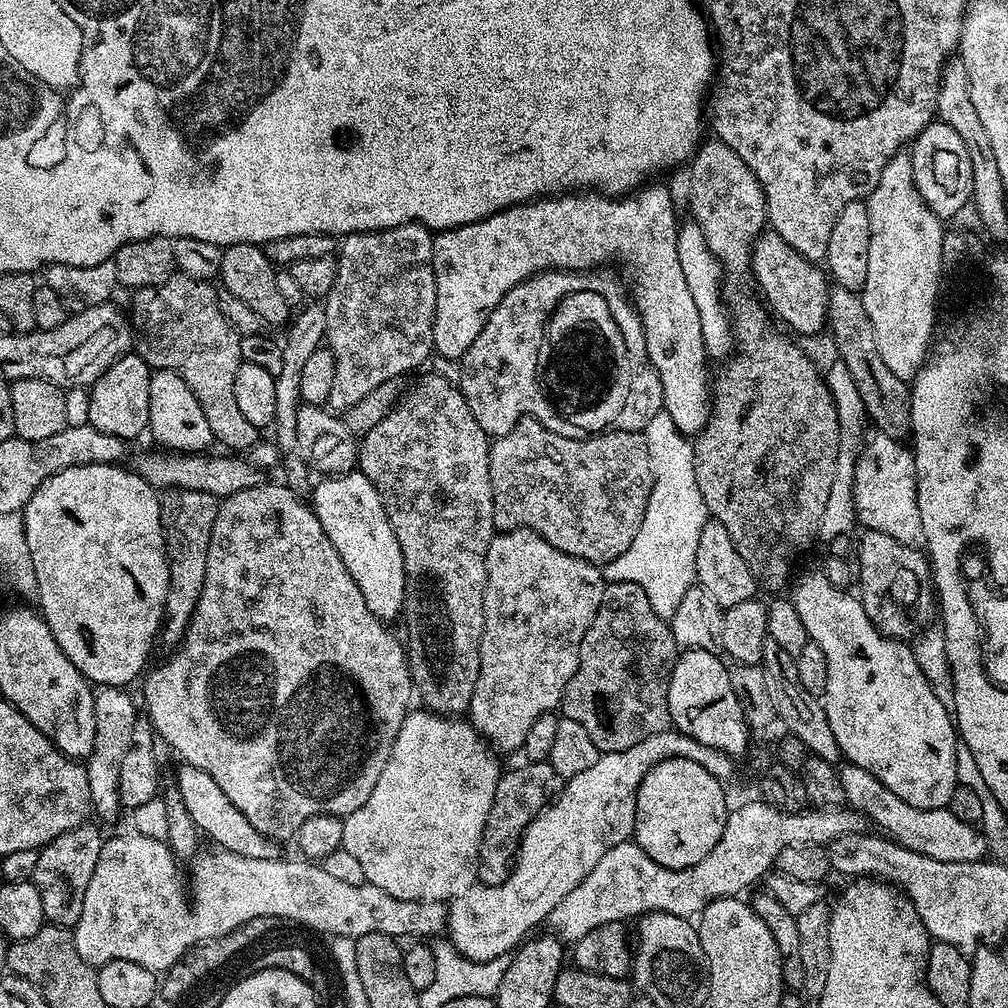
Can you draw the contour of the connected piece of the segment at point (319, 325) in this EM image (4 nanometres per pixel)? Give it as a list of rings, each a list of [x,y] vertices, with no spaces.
[[[308,302],[299,309],[300,313],[291,317],[290,323],[287,325],[288,337],[282,340],[282,374],[275,376],[276,378],[276,418],[274,421],[274,429],[276,428],[276,437],[274,443],[281,453],[292,454],[296,450],[297,435],[294,431],[298,422],[298,409],[301,406],[300,391],[298,385],[302,378],[302,370],[310,354],[314,354],[316,348],[321,347],[325,343],[324,331],[328,328],[328,312],[323,308],[323,303]]]

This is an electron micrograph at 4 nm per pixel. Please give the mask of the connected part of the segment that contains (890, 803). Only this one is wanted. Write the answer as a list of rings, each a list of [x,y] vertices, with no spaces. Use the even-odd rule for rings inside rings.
[[[844,762],[839,765],[838,771],[845,801],[868,817],[873,825],[877,824],[880,827],[877,829],[894,843],[918,854],[938,858],[942,862],[974,862],[985,859],[988,843],[977,825],[960,822],[948,808],[919,808],[910,806],[910,802],[902,802],[898,794],[886,790],[886,786],[882,786],[882,782],[874,778],[874,774],[862,770],[862,766]]]

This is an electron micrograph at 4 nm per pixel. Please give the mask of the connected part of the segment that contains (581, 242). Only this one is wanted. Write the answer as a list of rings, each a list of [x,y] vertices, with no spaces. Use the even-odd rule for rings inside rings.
[[[667,183],[647,184],[637,188],[634,195],[619,198],[606,196],[603,192],[573,190],[563,198],[529,200],[527,204],[515,204],[513,208],[473,224],[436,232],[432,242],[436,279],[436,312],[432,327],[435,355],[452,362],[461,360],[470,342],[474,342],[482,326],[486,326],[486,318],[496,309],[498,302],[502,302],[505,294],[522,281],[542,272],[587,272],[608,266],[611,260],[625,260],[628,264],[636,264],[632,280],[636,283],[636,304],[640,307],[640,324],[644,327],[642,342],[648,351],[648,361],[662,382],[664,408],[670,418],[674,418],[674,426],[678,426],[680,432],[701,432],[710,415],[710,357],[703,342],[698,309],[679,265],[678,209],[671,202]]]

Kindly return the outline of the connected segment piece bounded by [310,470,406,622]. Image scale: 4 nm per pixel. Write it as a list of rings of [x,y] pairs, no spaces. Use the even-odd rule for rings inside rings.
[[[359,470],[343,472],[341,476],[325,476],[317,481],[316,489],[315,484],[311,489],[312,513],[318,522],[322,522],[326,538],[334,542],[338,558],[346,562],[350,578],[358,582],[358,590],[362,590],[362,598],[366,598],[370,614],[379,620],[392,622],[404,610],[406,570],[402,566],[402,546],[398,546],[398,538],[386,518],[382,498],[378,490],[374,490],[374,482]]]

